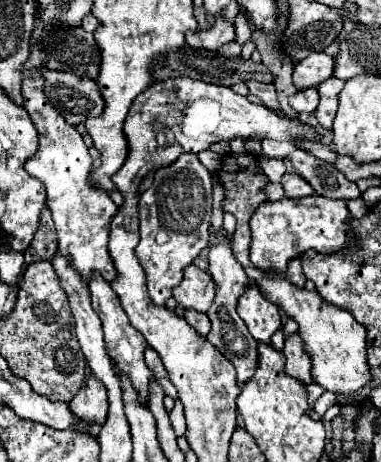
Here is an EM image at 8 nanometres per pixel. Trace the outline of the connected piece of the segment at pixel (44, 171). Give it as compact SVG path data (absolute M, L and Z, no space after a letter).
M30 43L30 57L22 65L22 95L24 109L28 111L36 131L38 131L38 151L24 163L24 169L38 177L48 193L48 207L52 211L54 227L58 233L58 251L72 257L72 267L82 275L82 279L90 279L92 271L104 275L106 281L116 277L116 267L108 255L108 233L110 219L118 211L108 193L100 191L90 183L92 173L92 157L88 147L84 145L82 135L76 127L68 125L64 117L54 109L44 93L44 77L40 73L46 67L46 51L38 43Z

